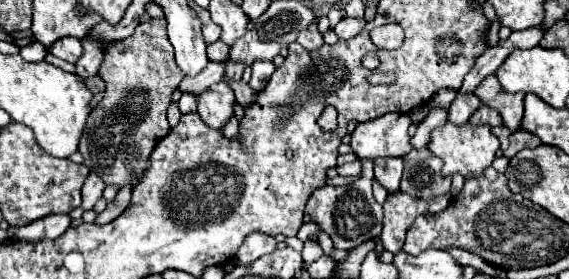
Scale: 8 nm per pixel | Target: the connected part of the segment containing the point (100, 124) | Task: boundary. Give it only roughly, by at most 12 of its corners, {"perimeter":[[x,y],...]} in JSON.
{"perimeter":[[166,19],[106,45],[78,151],[134,185],[182,81]]}

